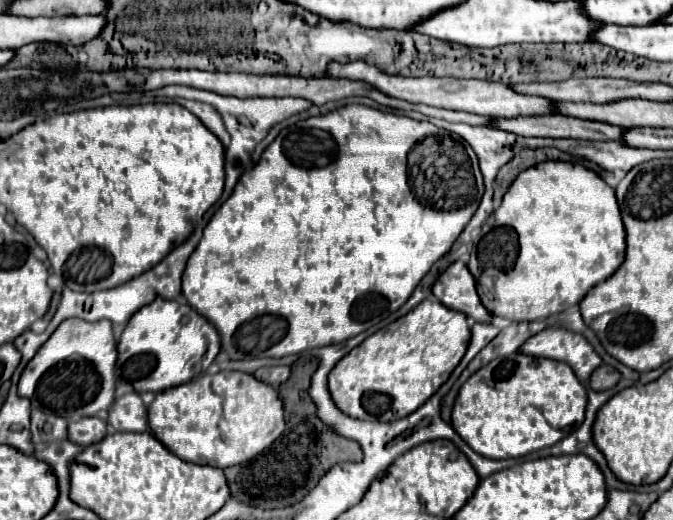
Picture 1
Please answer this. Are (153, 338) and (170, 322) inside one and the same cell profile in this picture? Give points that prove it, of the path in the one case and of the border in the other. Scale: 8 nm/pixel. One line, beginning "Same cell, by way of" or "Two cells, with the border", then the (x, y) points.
Same cell, by way of (160, 329)

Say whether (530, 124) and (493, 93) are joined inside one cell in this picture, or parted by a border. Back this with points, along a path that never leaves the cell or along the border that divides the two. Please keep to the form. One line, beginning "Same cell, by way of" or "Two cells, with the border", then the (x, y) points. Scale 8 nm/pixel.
Two cells, with the border (491, 118), (511, 118), (519, 115), (544, 115), (553, 114), (554, 112)

